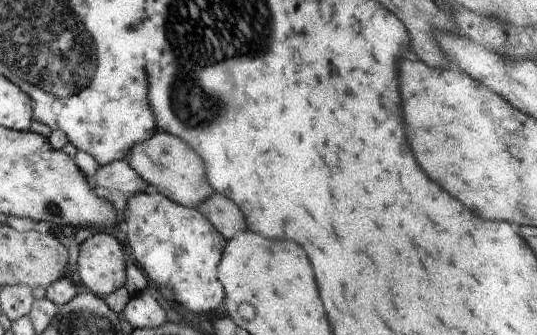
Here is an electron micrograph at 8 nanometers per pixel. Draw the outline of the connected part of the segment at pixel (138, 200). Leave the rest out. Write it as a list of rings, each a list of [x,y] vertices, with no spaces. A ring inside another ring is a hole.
[[[144,190],[142,193],[130,196],[124,210],[126,222],[126,241],[132,248],[132,255],[138,261],[139,268],[149,283],[158,287],[166,287],[176,295],[178,303],[184,303],[192,313],[212,313],[224,301],[224,291],[217,277],[217,267],[226,245],[226,239],[220,232],[196,209],[170,201],[165,195],[154,190]]]

